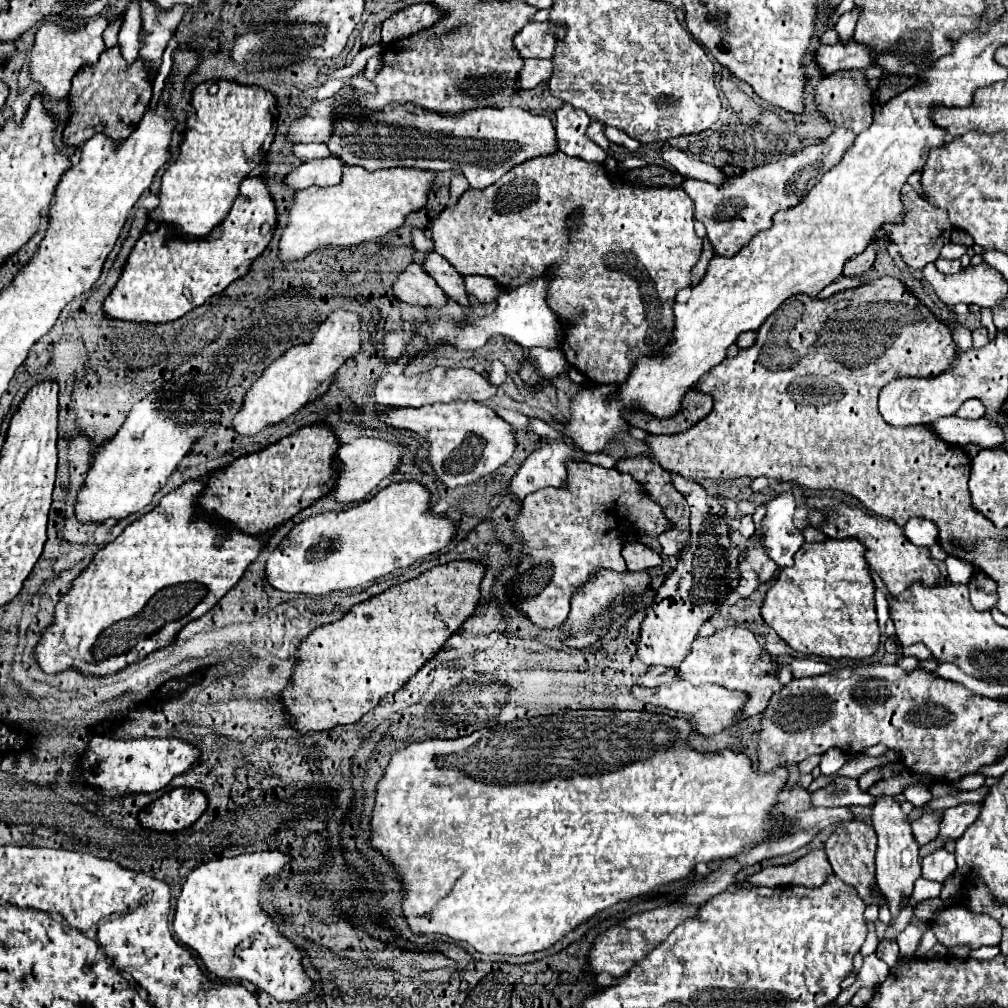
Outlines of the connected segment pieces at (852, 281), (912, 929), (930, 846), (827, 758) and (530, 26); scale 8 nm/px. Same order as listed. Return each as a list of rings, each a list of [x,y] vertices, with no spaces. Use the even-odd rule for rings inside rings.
[[[841,275],[833,283],[824,288],[818,294],[817,298],[828,298],[835,293],[854,288],[854,286],[858,286],[858,284],[860,284],[860,278],[844,278],[844,276]]]
[[[908,924],[906,930],[900,932],[898,938],[896,938],[896,942],[900,946],[900,954],[912,956],[918,950],[918,944],[920,944],[924,932],[926,932],[926,928],[918,928],[916,924]]]
[[[976,802],[976,804],[958,804],[954,808],[948,808],[946,816],[942,816],[938,838],[924,844],[920,848],[920,856],[928,856],[928,854],[944,848],[944,844],[948,840],[958,840],[964,834],[964,830],[976,820],[978,814],[980,814],[980,802]]]
[[[830,748],[826,754],[822,754],[822,762],[820,762],[820,772],[824,776],[836,776],[838,770],[844,766],[846,756],[842,750],[838,748]]]
[[[528,22],[516,36],[514,36],[514,48],[516,52],[528,60],[528,58],[552,58],[552,34],[548,34],[548,28],[552,24],[546,22]]]

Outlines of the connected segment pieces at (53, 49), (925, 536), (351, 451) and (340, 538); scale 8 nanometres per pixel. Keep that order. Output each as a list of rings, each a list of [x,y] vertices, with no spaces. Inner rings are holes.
[[[46,22],[36,32],[36,44],[30,52],[30,80],[38,82],[42,88],[42,96],[46,96],[52,104],[62,100],[68,94],[74,74],[90,64],[96,64],[100,54],[104,52],[102,38],[90,38],[84,24],[58,24]]]
[[[910,518],[904,526],[904,536],[916,546],[932,546],[938,542],[938,526],[926,518]]]
[[[356,438],[350,444],[342,444],[336,450],[336,486],[334,486],[334,500],[338,504],[350,504],[350,502],[360,502],[364,500],[388,474],[392,474],[398,468],[400,456],[404,452],[402,444],[392,444],[384,442],[378,438]]]
[[[418,482],[390,484],[366,502],[342,512],[324,512],[296,524],[268,556],[264,582],[280,592],[322,596],[408,568],[452,542],[454,524],[430,512],[430,494]]]

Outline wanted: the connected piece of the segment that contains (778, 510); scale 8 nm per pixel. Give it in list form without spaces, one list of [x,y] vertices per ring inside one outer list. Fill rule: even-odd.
[[[784,492],[774,500],[766,502],[766,516],[760,522],[760,528],[754,534],[760,536],[760,546],[766,556],[776,562],[778,568],[794,564],[794,554],[802,548],[804,536],[792,524],[792,512],[796,502],[792,492]]]

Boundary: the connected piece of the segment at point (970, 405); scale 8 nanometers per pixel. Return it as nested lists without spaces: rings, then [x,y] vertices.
[[[968,400],[958,408],[956,416],[960,416],[960,418],[982,418],[984,416],[984,404],[980,404],[980,400]]]

